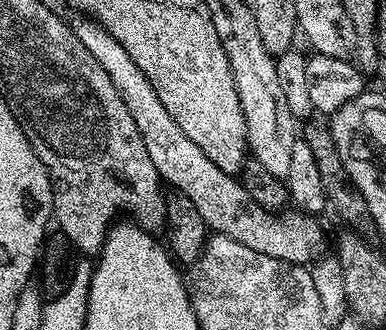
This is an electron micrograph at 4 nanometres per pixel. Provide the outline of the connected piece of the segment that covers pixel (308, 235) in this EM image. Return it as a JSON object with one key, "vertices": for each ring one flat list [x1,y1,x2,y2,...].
{"vertices":[[80,19,72,21,73,33,87,50,91,50,95,62,107,70,115,90,119,90,119,98,127,102,127,110,135,126,139,126,139,138,143,138,143,146,147,146,147,154,151,162,155,162,155,170,168,187,170,184,170,189,187,194,187,198,195,202,195,210,199,210,206,229,219,236,235,238,235,242,243,242,243,246,251,246,251,250,259,250,259,254,267,254,288,264,309,266,326,255,325,232,316,215,300,210,285,210,278,214,259,206,236,175,219,170,219,166,215,166,215,162,211,162,211,158,207,158,207,154,203,154,203,150,179,130,175,118,167,114,167,106,159,102,159,94,155,94,155,86,151,86,147,74,135,66,135,58,123,50,121,43,96,20]]}

